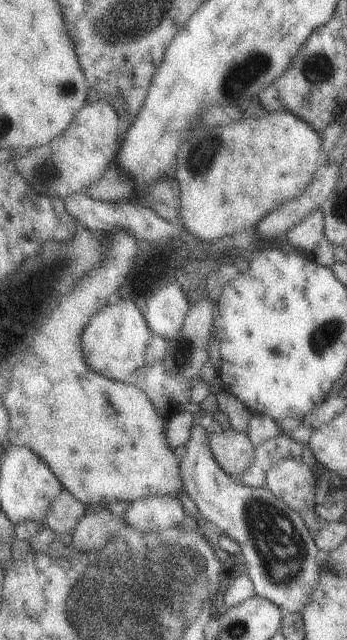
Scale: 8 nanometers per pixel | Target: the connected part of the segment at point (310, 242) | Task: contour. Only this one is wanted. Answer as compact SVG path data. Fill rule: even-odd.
M319 209L290 233L290 243L299 250L308 250L312 254L320 247L324 237L326 237L326 213Z

